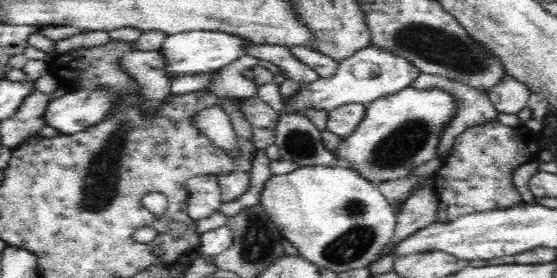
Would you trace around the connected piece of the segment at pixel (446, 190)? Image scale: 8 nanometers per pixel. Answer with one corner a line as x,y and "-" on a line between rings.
497,119
462,132
453,143
448,162
433,175
433,188
440,200
438,221
454,222
466,214
524,204
515,188
513,175
520,166
538,158
541,152
539,138
526,126
508,127

